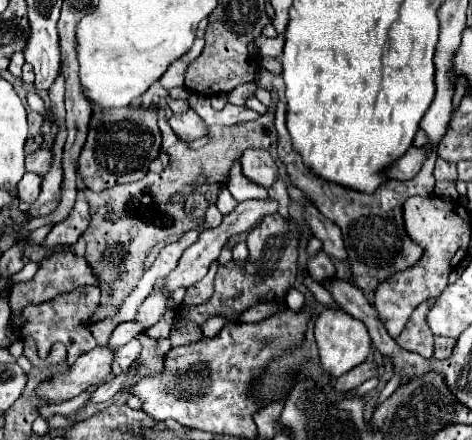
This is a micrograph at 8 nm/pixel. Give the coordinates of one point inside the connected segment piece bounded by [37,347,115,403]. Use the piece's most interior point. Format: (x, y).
(92, 368)

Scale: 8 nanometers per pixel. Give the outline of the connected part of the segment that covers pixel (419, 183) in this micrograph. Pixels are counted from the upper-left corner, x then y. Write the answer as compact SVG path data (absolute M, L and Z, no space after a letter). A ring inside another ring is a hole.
M279 99L275 105L275 127L277 127L277 135L279 135L279 141L277 141L279 159L283 161L283 165L287 169L287 177L289 177L291 185L295 185L305 195L309 195L309 199L315 203L315 207L321 211L321 215L329 217L337 227L341 227L345 249L349 255L347 261L351 265L353 281L359 289L375 291L383 281L387 281L395 273L405 271L405 269L413 267L415 263L419 263L419 259L423 257L423 247L413 243L403 227L403 203L409 195L428 197L434 192L433 165L437 159L437 151L431 147L429 137L423 129L417 131L413 145L421 147L421 149L429 149L429 157L425 159L425 163L423 163L421 171L415 175L415 179L389 181L389 183L383 183L373 195L365 195L365 193L357 193L353 189L343 189L341 185L329 183L329 181L323 181L323 179L315 177L309 169L305 169L299 153L293 151L293 147L291 147L289 131L285 125L285 101L283 99ZM389 237L397 237L397 239L389 239ZM389 241L391 241L391 245L387 245ZM385 247L391 247L391 249L385 249Z

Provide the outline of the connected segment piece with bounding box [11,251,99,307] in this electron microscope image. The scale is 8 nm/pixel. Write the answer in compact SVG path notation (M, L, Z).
M59 251L49 257L45 257L31 281L25 283L13 283L11 287L11 307L23 307L25 303L41 303L47 301L53 295L59 295L61 291L71 291L75 287L87 285L99 285L99 277L93 273L85 257L77 257L71 251Z

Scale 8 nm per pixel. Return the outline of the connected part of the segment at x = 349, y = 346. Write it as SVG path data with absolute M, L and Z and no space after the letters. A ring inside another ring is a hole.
M325 309L315 319L315 341L317 341L317 349L319 349L321 367L331 377L339 377L339 375L347 373L349 369L363 363L371 353L371 339L367 335L367 329L363 327L363 323L359 323L357 319L353 319L345 311Z

